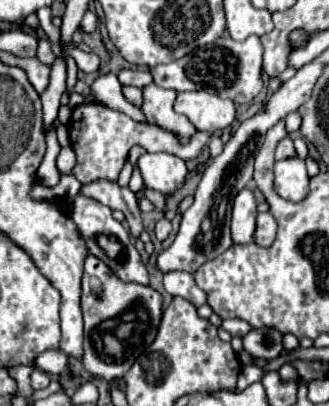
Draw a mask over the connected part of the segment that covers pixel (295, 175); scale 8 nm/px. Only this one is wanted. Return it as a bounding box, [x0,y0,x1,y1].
[275,159,309,201]

